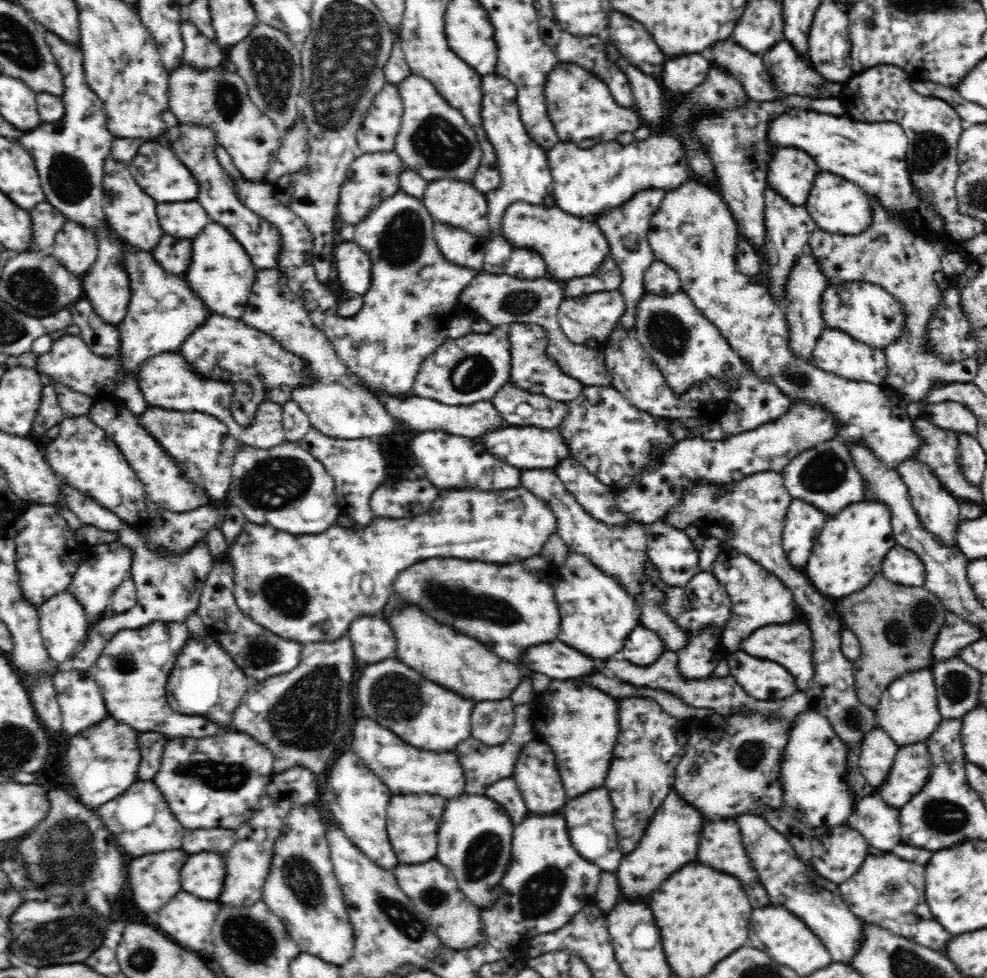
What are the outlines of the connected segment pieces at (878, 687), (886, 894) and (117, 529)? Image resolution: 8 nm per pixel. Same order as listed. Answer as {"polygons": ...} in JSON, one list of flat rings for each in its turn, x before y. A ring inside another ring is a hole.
{"polygons":[[[881,572,873,576,868,586,848,595,848,598,844,598,842,604,844,606,840,606,840,608,836,606,842,626,852,630,860,640,860,656,852,662,856,697,864,706,876,710,883,692,893,680,908,672,931,667,931,662,934,660,932,646,936,635,940,632,940,627,946,624,947,612,942,601,928,591,925,586,904,587,890,581]],[[867,853,859,871,851,879,839,884,839,891,843,902,859,919,886,928,892,934,910,939,916,944,943,952,951,933,934,920,924,892,916,892,922,882,924,868,920,864,906,862,894,854]],[[63,480,60,484,60,493,62,493,63,504,80,519,82,525,95,526,100,530,116,533,116,542,122,543,132,551,130,578,136,587,137,596,136,604,125,613,116,613,115,616,103,617,98,622,92,623,86,641,71,658,69,667,85,672,95,667,108,640,122,628,135,629,160,621,185,624,190,615,198,615,197,608,200,606,199,600,204,590,204,581,216,564,216,560,207,550,206,542,196,545,181,557,162,557,160,553,148,549,144,537,138,535,132,526,114,514,111,509,104,508]]]}

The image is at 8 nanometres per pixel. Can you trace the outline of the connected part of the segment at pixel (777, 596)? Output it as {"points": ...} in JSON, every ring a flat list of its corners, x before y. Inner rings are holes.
{"points":[[731,546,722,547,710,571,725,586,731,598,733,617,730,626,723,630,722,641,732,652,736,652,740,640,748,638,754,630,768,624,790,623,801,614,792,591,775,574]]}

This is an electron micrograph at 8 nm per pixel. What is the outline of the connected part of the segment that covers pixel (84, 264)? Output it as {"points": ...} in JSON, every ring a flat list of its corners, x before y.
{"points":[[66,221,48,251,64,268,79,278,94,264,98,256,97,235,78,223]]}

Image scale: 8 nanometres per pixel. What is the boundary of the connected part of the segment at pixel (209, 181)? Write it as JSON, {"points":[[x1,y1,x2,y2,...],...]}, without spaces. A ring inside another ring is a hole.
{"points":[[180,124,179,139,170,145,182,164,190,170,198,183,195,198,208,213,211,221,225,226,244,247,250,260,257,268,278,268,278,250,280,250,280,233,267,220,262,219,240,203,236,191,226,177,222,165,214,152,216,142,214,133,208,127]]}

